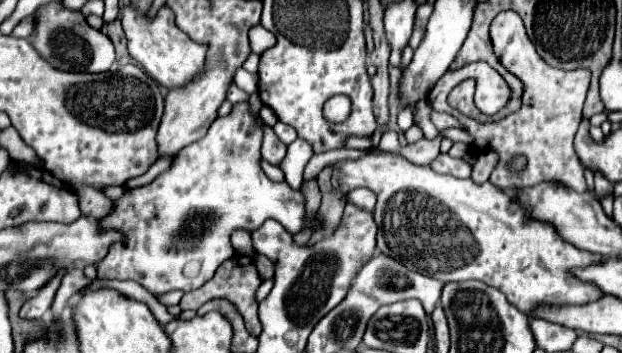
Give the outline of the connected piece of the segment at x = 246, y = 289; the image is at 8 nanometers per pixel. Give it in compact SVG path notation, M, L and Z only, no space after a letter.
M235 254L233 258L229 258L227 262L223 262L223 264L219 266L219 270L215 272L215 276L213 276L207 284L203 284L199 290L187 292L187 294L181 298L179 306L181 306L181 310L197 310L197 308L199 308L203 302L207 302L207 300L227 298L227 300L231 300L231 302L237 306L237 310L241 312L241 316L243 316L243 320L245 320L245 328L247 328L253 336L259 336L261 322L259 322L259 318L257 318L257 300L255 300L255 290L259 288L259 284L261 284L261 278L259 278L259 274L257 274L257 268L255 268L253 258L241 258L239 254Z

